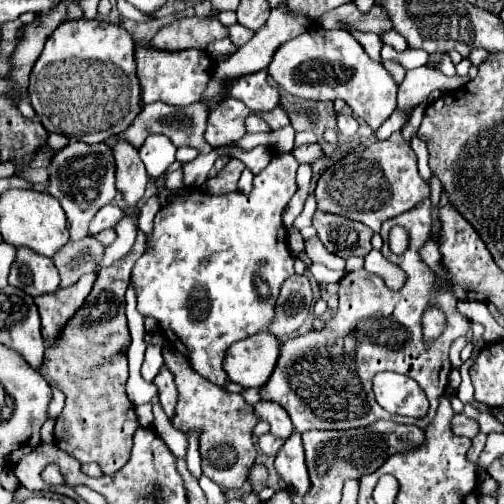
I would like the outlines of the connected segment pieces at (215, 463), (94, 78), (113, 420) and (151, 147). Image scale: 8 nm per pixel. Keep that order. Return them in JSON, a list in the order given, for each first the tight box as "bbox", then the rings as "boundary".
[{"bbox":[162,345,258,489],"boundary":[[[172,345],[162,347],[162,357],[164,357],[164,365],[172,371],[174,383],[178,387],[178,405],[176,405],[176,417],[172,425],[176,425],[176,429],[180,431],[188,431],[196,427],[204,431],[200,437],[204,475],[208,475],[216,485],[224,489],[244,485],[248,465],[252,465],[256,459],[252,429],[258,421],[256,417],[252,417],[252,407],[242,399],[242,395],[228,393],[226,389],[220,389],[216,383],[198,375],[190,367],[188,359],[176,349],[172,349]]]},{"bbox":[30,19,140,143],"boundary":[[[72,19],[64,21],[60,29],[46,39],[44,51],[30,73],[30,105],[40,117],[40,123],[50,133],[62,133],[84,143],[104,143],[122,133],[140,113],[140,85],[136,77],[134,41],[126,29],[116,23],[100,19]]]},{"bbox":[40,231,146,475],"boundary":[[[138,231],[132,251],[96,277],[92,293],[72,321],[68,321],[60,341],[48,345],[40,369],[42,377],[46,377],[50,385],[60,387],[66,395],[66,405],[56,419],[54,443],[80,463],[98,463],[104,475],[112,475],[126,465],[132,437],[140,427],[134,407],[124,391],[128,365],[126,355],[120,355],[120,349],[130,343],[124,315],[124,293],[130,283],[132,265],[144,253],[144,243],[146,233]]]},{"bbox":[140,133,176,179],"boundary":[[[160,133],[148,135],[144,145],[140,147],[140,159],[146,165],[146,171],[152,179],[160,177],[160,173],[164,173],[168,165],[172,165],[174,155],[176,155],[176,145]]]}]

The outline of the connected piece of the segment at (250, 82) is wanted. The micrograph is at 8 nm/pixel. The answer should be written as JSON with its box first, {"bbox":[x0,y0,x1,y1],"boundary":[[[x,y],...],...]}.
{"bbox":[228,71,280,111],"boundary":[[[258,71],[234,81],[228,95],[246,103],[252,111],[270,111],[280,105],[280,91],[268,83],[266,71]]]}

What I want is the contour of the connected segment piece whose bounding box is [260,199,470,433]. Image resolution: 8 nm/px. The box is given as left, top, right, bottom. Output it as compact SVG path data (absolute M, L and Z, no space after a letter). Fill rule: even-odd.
M428 199L424 201L424 205L412 209L410 213L384 221L380 229L380 235L384 237L384 257L402 267L408 275L402 291L390 291L388 287L384 287L380 277L364 269L346 273L340 281L338 293L342 293L342 299L336 317L322 329L312 327L308 333L296 335L294 339L288 339L280 345L278 363L270 379L260 387L260 397L264 401L282 405L288 411L296 431L304 433L310 429L354 429L372 425L382 419L416 425L420 429L426 429L432 423L440 397L444 395L448 385L448 373L452 371L448 357L450 345L458 337L464 337L468 333L470 321L460 315L460 311L456 309L458 301L454 297L448 297L448 293L438 293L436 303L440 305L440 309L444 309L444 313L448 313L448 329L436 339L430 349L424 349L422 341L418 343L420 313L432 299L430 291L434 285L432 271L418 257L418 249L430 237L430 233L432 205ZM394 225L400 225L410 233L410 247L402 255L394 255L388 247L388 231ZM362 321L368 321L368 335L364 335L366 329L362 329ZM380 371L400 371L408 377L414 377L414 381L426 391L426 397L430 401L428 415L424 419L406 419L382 411L376 405L372 393L372 379Z

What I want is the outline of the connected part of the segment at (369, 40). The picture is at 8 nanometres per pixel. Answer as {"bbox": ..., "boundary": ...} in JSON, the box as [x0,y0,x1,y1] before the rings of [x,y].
{"bbox":[348,29,382,61],"boundary":[[[348,29],[358,41],[360,41],[360,45],[366,49],[366,53],[370,55],[370,59],[374,59],[374,61],[382,61],[382,57],[380,57],[380,49],[382,49],[382,41],[380,41],[380,37],[376,35],[376,33],[358,33],[358,31],[354,31],[354,29]]]}

